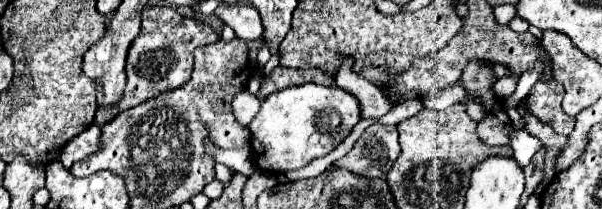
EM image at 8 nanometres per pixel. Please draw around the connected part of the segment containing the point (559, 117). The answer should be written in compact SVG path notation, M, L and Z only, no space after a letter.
M537 81L529 93L527 107L535 117L539 117L549 127L553 127L555 133L571 135L575 127L575 117L567 115L561 109L561 101L563 101L563 85L559 85L557 81L549 81L549 83Z

